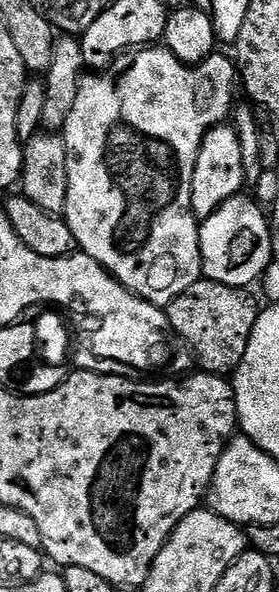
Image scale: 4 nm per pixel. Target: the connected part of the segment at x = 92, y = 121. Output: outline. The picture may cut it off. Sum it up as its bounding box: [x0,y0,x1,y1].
[61,46,237,306]

